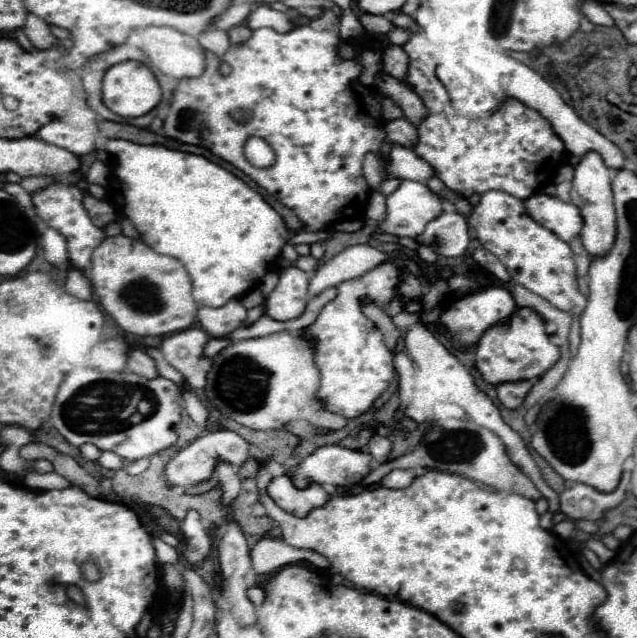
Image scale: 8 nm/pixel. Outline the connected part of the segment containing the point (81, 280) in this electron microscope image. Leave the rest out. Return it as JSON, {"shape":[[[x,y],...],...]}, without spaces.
{"shape":[[[71,268],[69,274],[67,274],[67,280],[65,280],[65,290],[81,300],[91,300],[93,298],[93,290],[91,290],[91,282],[89,278],[77,270],[77,268]]]}

